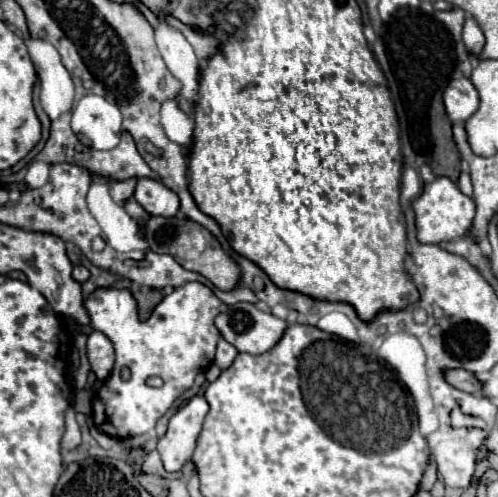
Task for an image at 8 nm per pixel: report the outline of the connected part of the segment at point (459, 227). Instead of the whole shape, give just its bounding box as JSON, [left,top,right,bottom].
[412,176,476,244]

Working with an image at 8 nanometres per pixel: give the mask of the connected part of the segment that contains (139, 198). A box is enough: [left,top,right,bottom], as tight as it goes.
[134,178,180,216]

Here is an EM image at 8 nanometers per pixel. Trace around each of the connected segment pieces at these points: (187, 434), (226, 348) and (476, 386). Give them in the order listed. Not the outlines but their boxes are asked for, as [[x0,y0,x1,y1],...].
[[158,396,208,472],[214,338,238,370],[446,368,480,394]]

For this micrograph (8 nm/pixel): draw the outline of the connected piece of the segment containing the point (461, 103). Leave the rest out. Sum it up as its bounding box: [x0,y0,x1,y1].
[444,76,480,122]

